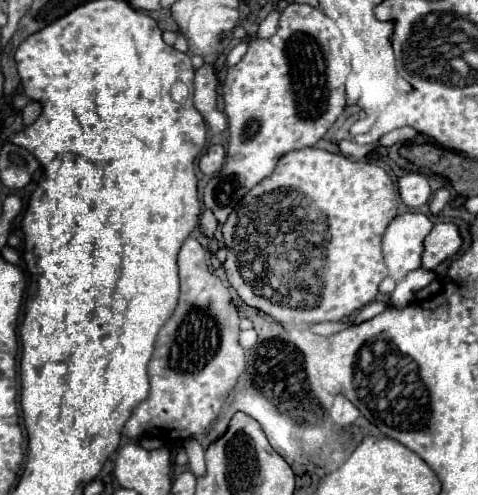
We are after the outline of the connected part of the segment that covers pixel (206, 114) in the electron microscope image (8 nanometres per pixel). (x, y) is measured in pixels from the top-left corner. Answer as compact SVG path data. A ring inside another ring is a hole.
M204 64L196 70L194 78L194 108L202 114L214 134L220 134L226 128L226 116L218 110L218 78L210 64Z

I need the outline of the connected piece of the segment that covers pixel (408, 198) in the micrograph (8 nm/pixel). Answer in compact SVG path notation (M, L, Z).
M408 172L398 180L400 198L408 208L420 208L430 200L430 184L418 172Z

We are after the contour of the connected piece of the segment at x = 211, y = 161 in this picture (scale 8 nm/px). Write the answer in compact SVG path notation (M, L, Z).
M210 146L210 148L202 154L198 166L200 166L202 174L214 176L214 174L222 168L224 160L226 160L226 150L224 150L222 146Z

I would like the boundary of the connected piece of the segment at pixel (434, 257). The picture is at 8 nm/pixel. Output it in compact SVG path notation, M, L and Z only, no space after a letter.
M434 224L430 234L424 238L424 252L422 252L422 268L432 270L442 260L454 256L462 244L458 228L454 224Z

